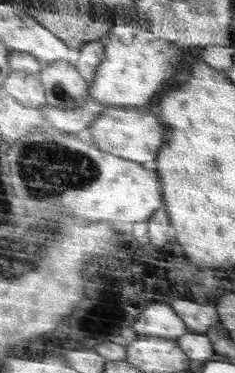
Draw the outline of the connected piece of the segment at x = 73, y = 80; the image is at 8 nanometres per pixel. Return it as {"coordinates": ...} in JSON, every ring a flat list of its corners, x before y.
{"coordinates":[[68,61,44,66,40,78,50,105,60,109,76,109,89,101,91,85,82,76,81,70]]}

